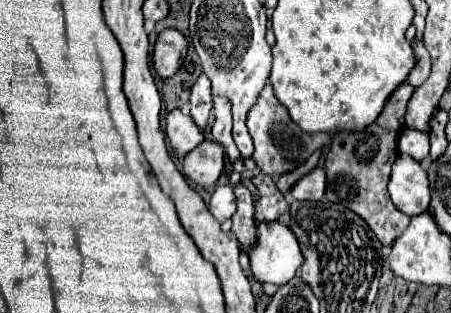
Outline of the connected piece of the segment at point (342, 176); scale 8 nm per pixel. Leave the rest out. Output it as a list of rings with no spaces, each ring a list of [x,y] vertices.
[[[408,83],[398,85],[398,89],[394,89],[394,93],[388,97],[382,113],[378,115],[378,119],[372,125],[368,125],[362,131],[354,131],[354,133],[346,133],[346,131],[336,133],[332,139],[332,147],[326,155],[326,163],[324,163],[326,177],[328,177],[326,199],[332,203],[342,203],[344,207],[358,213],[376,233],[380,243],[384,243],[384,245],[392,245],[392,241],[410,223],[410,217],[400,213],[394,207],[394,203],[390,201],[386,183],[390,177],[390,167],[392,167],[394,159],[398,157],[396,141],[398,141],[398,133],[404,125],[406,103],[408,103],[412,91],[414,89]]]

